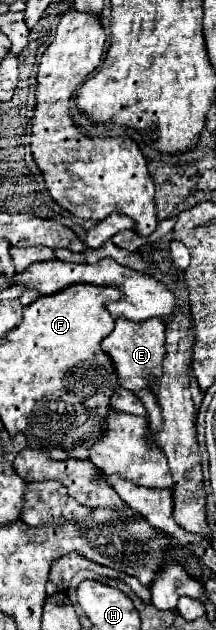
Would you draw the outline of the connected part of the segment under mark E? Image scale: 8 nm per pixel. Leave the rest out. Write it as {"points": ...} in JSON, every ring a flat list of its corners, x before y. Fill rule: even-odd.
{"points":[[118,318,116,328,102,340,102,348,112,354,112,362,116,364,116,372,120,376,122,388,132,390,146,406,150,428,158,432,162,428,162,408,152,390,152,384,162,378,162,362,166,358,166,324,162,320,146,320,146,322,130,322]]}

